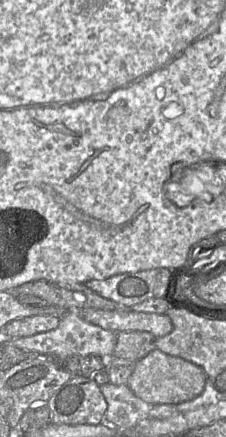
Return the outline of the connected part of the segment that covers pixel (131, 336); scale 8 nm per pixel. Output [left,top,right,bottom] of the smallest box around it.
[113,331,156,361]

